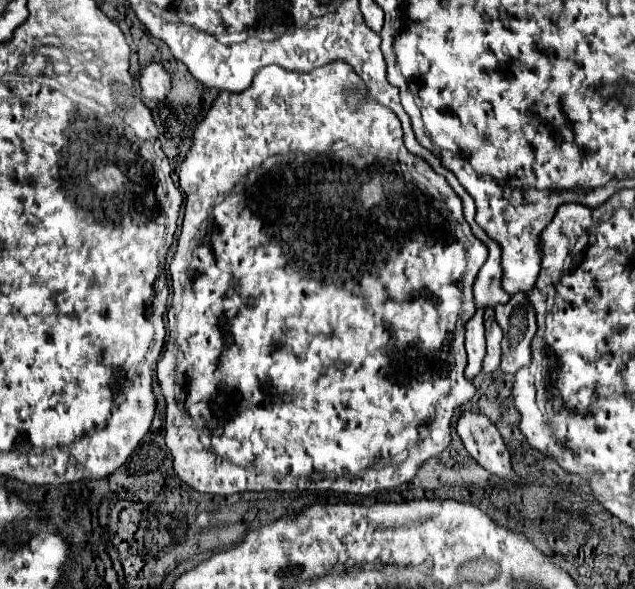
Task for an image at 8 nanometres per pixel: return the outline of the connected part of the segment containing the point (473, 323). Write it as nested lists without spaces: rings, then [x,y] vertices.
[[[478,308],[474,316],[466,322],[466,352],[468,352],[468,366],[466,378],[474,378],[482,370],[482,360],[486,356],[486,340],[484,340],[484,326],[482,326],[484,310]]]

